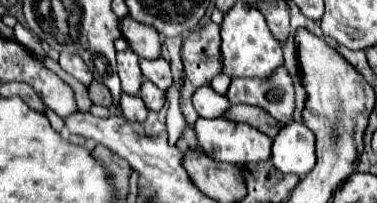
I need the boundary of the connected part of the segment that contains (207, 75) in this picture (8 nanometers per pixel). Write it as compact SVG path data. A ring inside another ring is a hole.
M209 22L201 30L191 32L181 46L181 60L185 70L185 82L181 86L181 112L185 114L187 122L197 120L197 112L193 110L191 96L193 92L203 86L211 84L213 76L221 74L221 38L219 38L219 24Z

